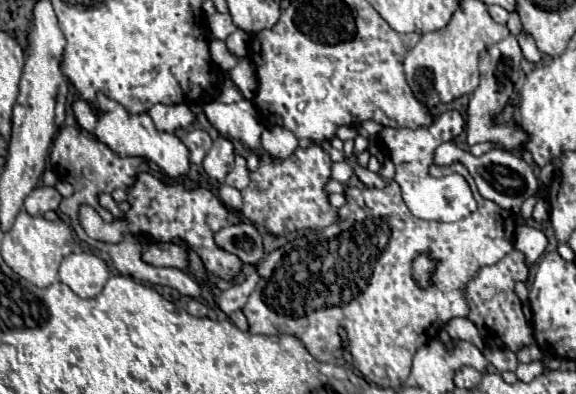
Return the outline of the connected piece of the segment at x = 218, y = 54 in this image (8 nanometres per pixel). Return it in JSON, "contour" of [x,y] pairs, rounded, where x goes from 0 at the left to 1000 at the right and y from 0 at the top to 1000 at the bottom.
{"contour":[[[368,102],[365,107],[365,137],[368,137],[368,157],[389,180],[399,178],[417,157],[417,147],[406,142],[392,122],[392,107],[385,107],[385,102]]]}

